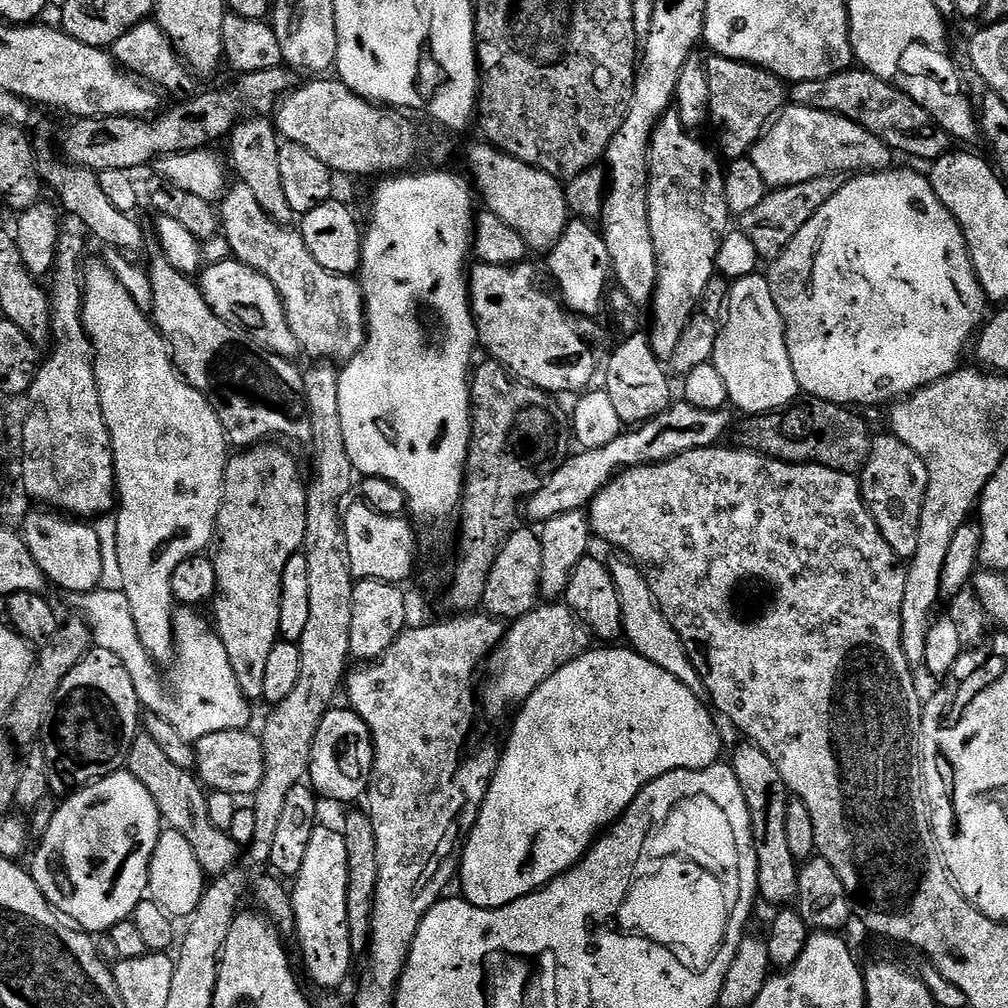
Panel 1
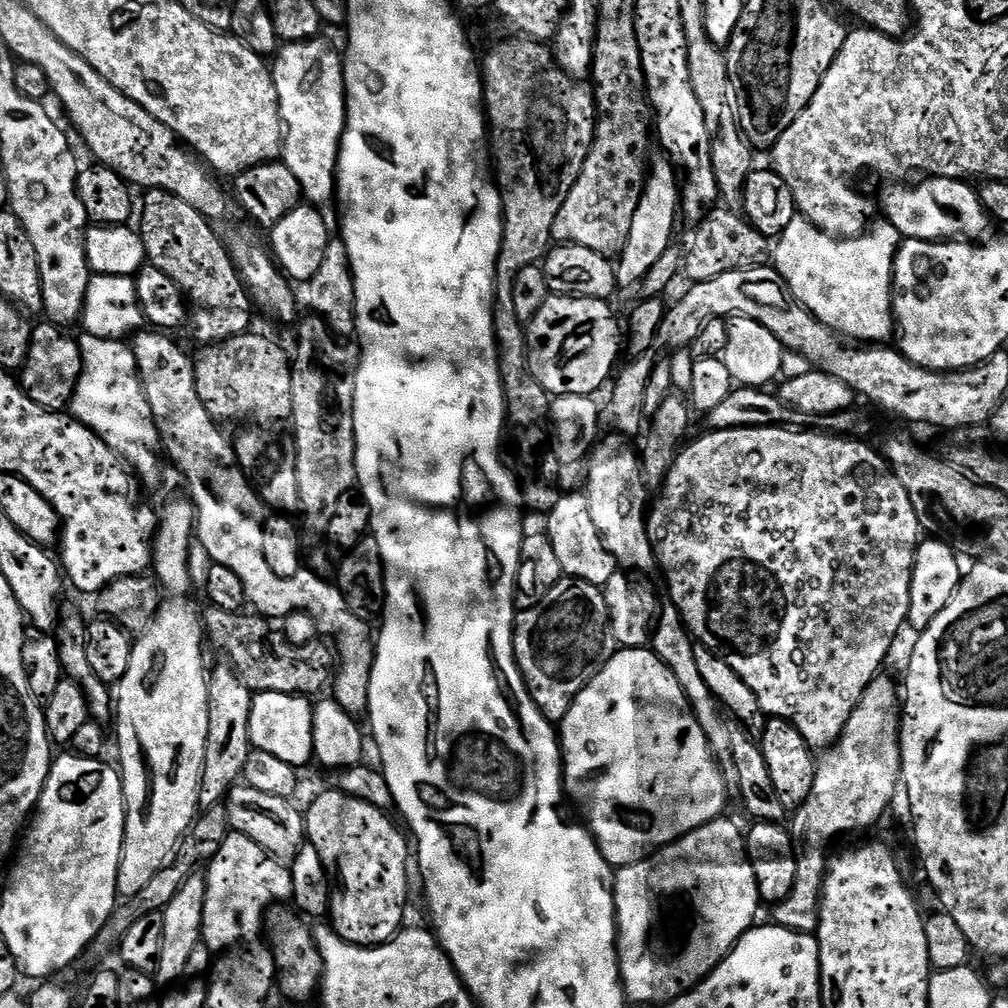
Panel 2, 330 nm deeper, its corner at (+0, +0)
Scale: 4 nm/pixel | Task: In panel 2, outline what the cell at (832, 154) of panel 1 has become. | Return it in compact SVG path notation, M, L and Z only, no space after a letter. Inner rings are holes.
M928 176L927 178L921 180L924 181L922 181L917 188L911 188L910 185L904 184L908 182L888 182L888 185L886 185L885 188L880 192L880 204L882 207L884 207L885 214L888 215L885 216L887 223L893 224L893 226L898 229L901 237L903 237L904 240L938 240L941 242L956 242L961 240L964 242L976 242L985 235L983 232L987 230L988 224L990 225L990 217L987 210L984 208L984 203L980 200L979 191L977 191L975 187L972 189L970 186L971 183L962 180L951 180L945 176Z

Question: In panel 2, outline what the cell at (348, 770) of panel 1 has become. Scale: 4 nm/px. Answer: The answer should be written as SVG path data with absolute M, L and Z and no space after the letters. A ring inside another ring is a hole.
M257 692L250 710L250 742L257 752L274 754L297 770L313 763L314 704L307 696L291 696L281 692Z

